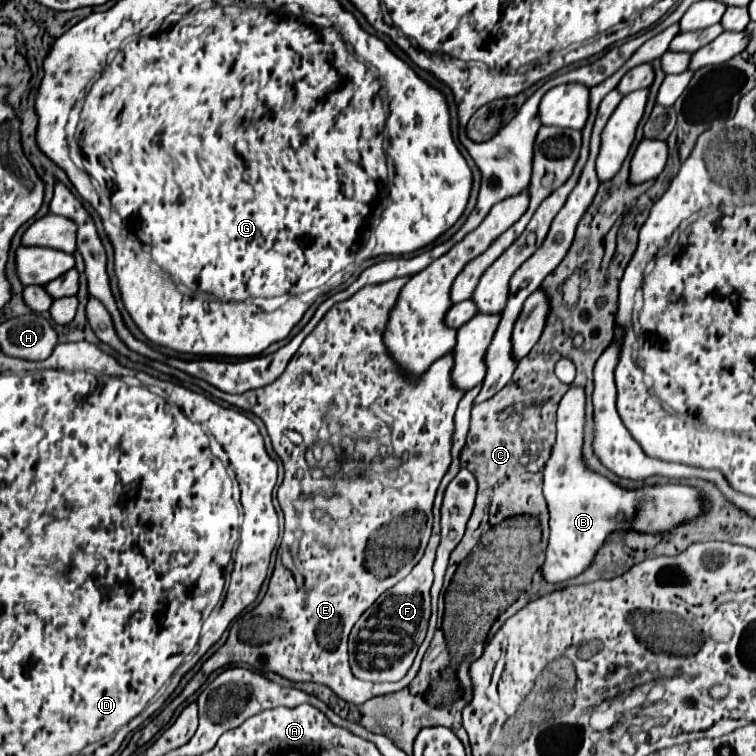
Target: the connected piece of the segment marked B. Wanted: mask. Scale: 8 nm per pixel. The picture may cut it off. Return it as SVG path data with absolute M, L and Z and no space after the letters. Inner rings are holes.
M571 387L561 403L559 403L559 411L557 411L557 441L551 453L551 459L545 465L545 483L543 483L543 495L547 499L549 505L549 527L551 527L551 535L549 535L549 547L547 547L547 557L545 557L545 565L543 565L543 573L545 579L551 583L561 583L567 581L579 573L583 573L583 569L593 561L597 549L603 545L605 537L613 531L613 529L641 529L645 533L659 533L663 529L669 529L675 523L687 521L697 517L697 513L701 513L703 507L703 499L699 499L697 491L685 485L661 485L661 487L645 487L641 489L641 493L633 493L633 491L625 491L617 485L613 485L611 481L607 481L605 477L585 469L581 457L581 445L583 445L583 417L585 417L585 391L583 387ZM639 497L645 497L647 501L641 503Z

